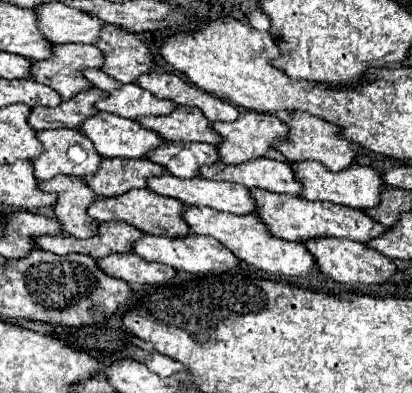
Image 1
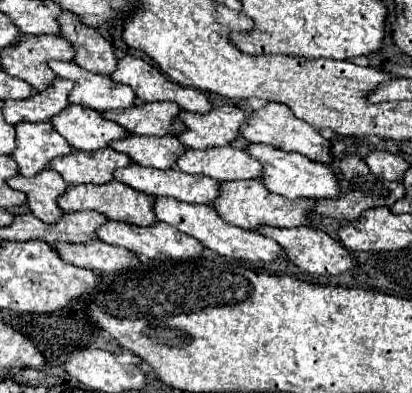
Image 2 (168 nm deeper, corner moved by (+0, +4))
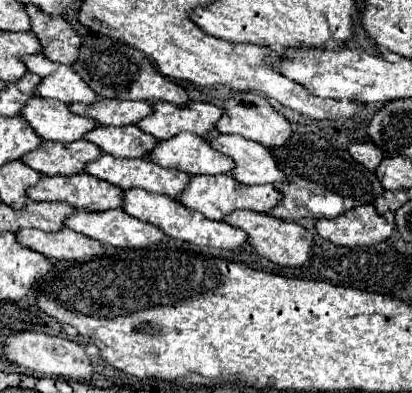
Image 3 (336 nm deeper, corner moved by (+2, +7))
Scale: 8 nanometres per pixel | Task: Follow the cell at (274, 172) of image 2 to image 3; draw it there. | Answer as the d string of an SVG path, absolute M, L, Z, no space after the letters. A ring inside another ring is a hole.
M218 135L210 143L220 153L232 157L236 165L236 169L232 169L232 175L238 183L244 183L244 185L270 183L272 185L276 181L286 181L284 173L276 167L272 153L264 145L256 141L248 141L240 135Z

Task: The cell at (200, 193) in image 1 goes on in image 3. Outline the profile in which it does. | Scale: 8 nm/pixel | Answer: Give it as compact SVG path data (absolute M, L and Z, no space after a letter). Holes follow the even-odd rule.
M100 155L96 161L88 163L84 171L92 171L90 175L108 181L120 189L140 187L144 191L162 193L168 197L178 197L190 179L190 175L178 169L164 169L148 159L116 159L112 155Z

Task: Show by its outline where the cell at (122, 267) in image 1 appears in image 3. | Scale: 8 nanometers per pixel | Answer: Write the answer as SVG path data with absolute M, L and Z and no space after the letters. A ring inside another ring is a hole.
M18 229L14 231L20 245L42 253L48 259L60 261L88 261L102 253L102 243L84 237L70 229L60 231L40 231L40 229Z

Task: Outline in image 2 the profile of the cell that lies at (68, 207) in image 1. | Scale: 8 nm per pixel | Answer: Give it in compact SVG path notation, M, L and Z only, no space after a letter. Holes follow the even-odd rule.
M44 170L32 178L14 176L8 180L8 186L26 192L32 214L42 222L54 224L64 216L62 208L58 208L58 198L62 196L62 192L66 192L68 184L62 180L62 176L58 176L58 172Z

